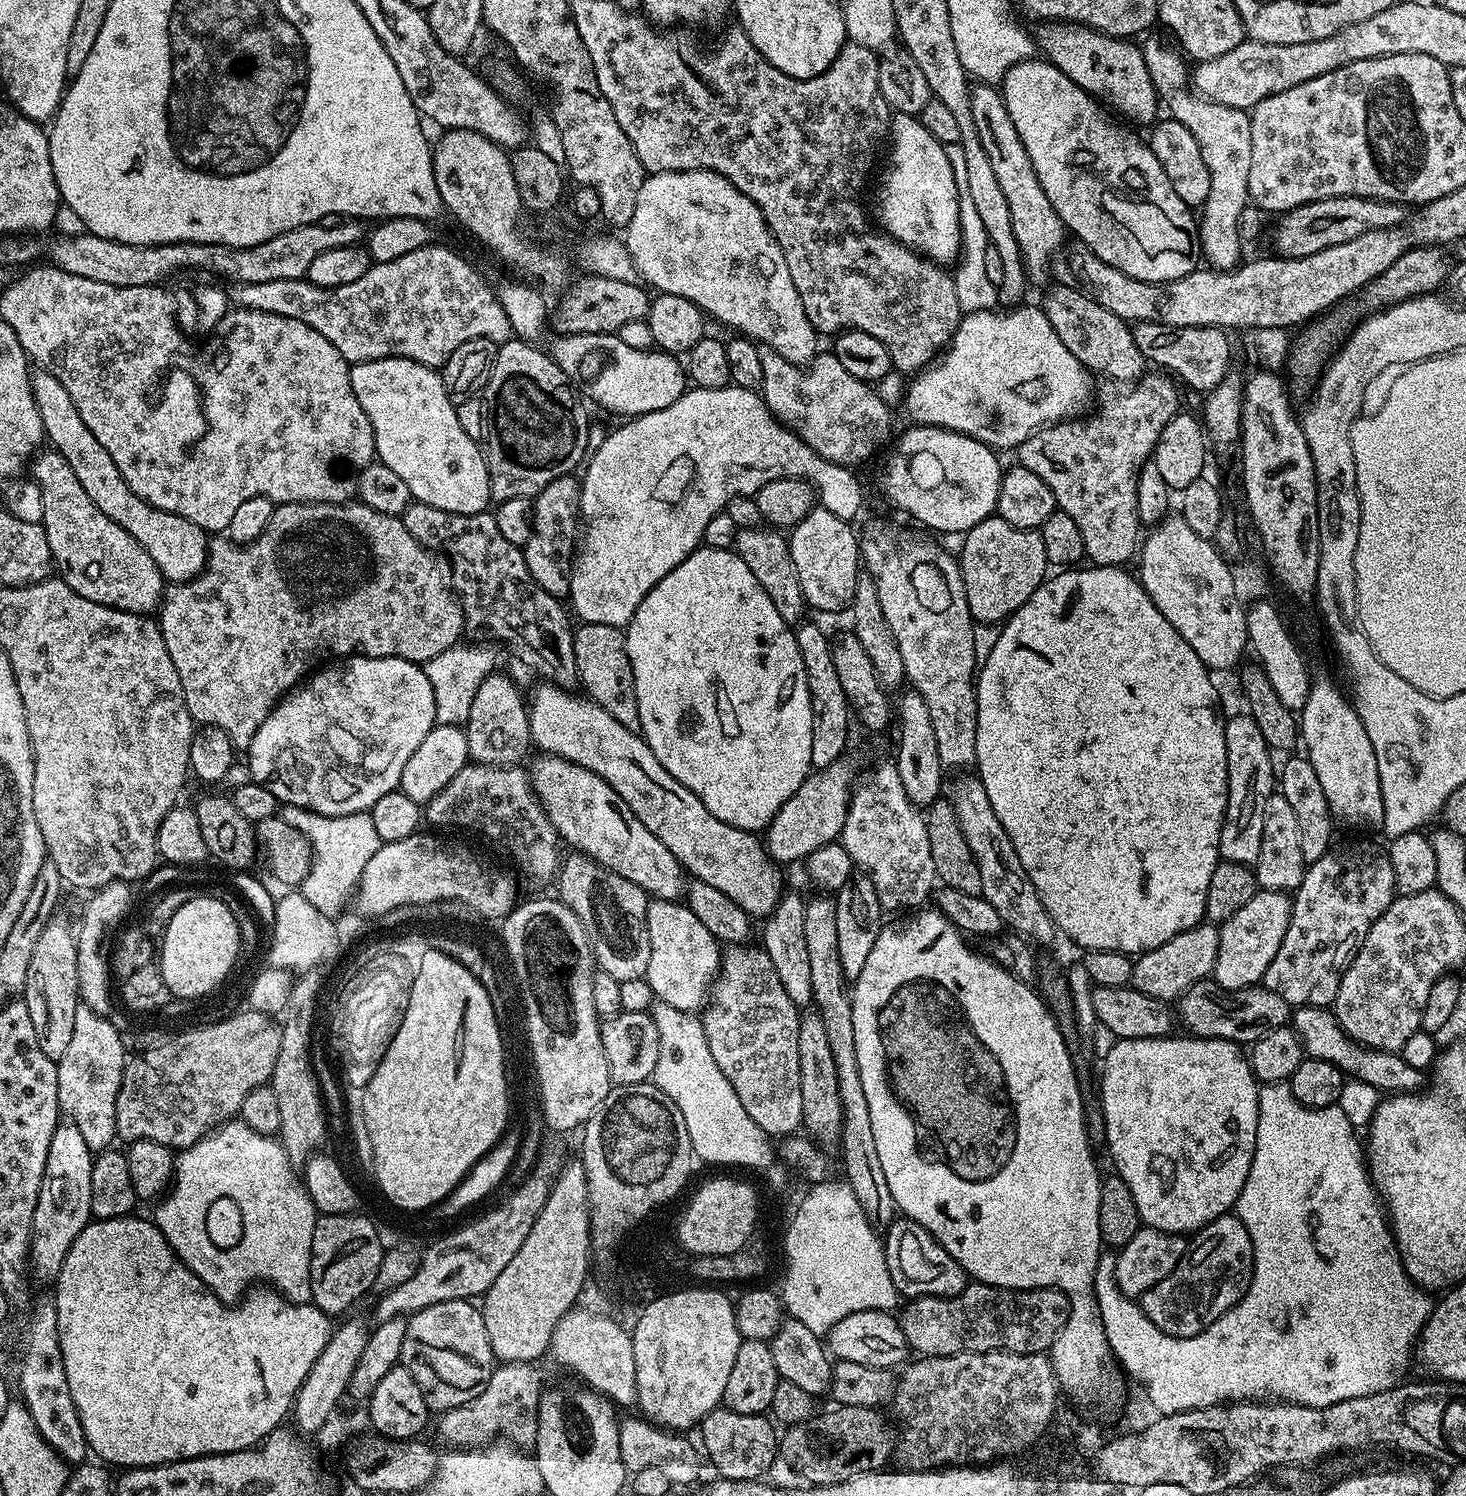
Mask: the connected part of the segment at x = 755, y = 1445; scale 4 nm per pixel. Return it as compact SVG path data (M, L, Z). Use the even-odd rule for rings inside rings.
M723 1406L706 1414L698 1425L701 1440L699 1443L702 1445L702 1452L707 1463L709 1460L716 1467L715 1475L725 1480L760 1480L767 1477L764 1475L771 1470L772 1463L778 1460L778 1432L775 1432L772 1426L774 1427L773 1421L767 1415L738 1414Z

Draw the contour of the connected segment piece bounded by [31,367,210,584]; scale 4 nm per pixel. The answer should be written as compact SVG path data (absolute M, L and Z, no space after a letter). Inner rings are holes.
M37 367L31 373L31 377L34 402L38 406L38 418L42 418L47 443L55 451L60 452L62 458L66 458L66 462L70 462L70 470L74 470L74 478L78 478L78 482L82 482L82 490L86 490L86 494L90 494L90 502L94 502L94 506L98 506L98 510L102 510L102 514L106 514L106 518L118 522L118 526L122 526L122 530L126 530L126 534L130 534L130 538L134 538L138 542L138 546L142 546L142 550L146 550L146 554L150 554L150 558L154 558L154 566L158 566L165 581L185 584L187 580L193 580L204 569L204 564L208 561L209 533L178 514L158 510L154 506L150 506L150 502L138 498L138 494L134 494L134 490L130 490L130 486L126 486L126 478L122 478L122 474L118 474L118 466L114 466L114 458L110 458L110 454L106 454L102 442L98 442L98 438L94 438L94 434L90 434L86 422L82 422L82 414L78 414L78 406L74 406L74 401L70 399L66 386L62 386L62 382L58 382L58 378L54 378L54 374L50 374L42 367Z

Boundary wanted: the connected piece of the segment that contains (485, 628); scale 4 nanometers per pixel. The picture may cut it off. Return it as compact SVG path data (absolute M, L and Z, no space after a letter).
M413 502L409 504L404 515L402 517L406 530L410 530L410 534L414 534L414 538L417 540L423 548L429 550L437 550L436 548L441 548L444 551L444 556L448 559L448 564L452 567L452 576L450 572L450 584L454 589L460 605L464 607L464 631L465 633L471 634L473 632L473 637L484 638L484 636L489 632L491 639L493 641L499 642L501 645L508 644L508 648L512 651L512 657L508 660L507 671L511 673L517 681L525 682L531 676L544 676L545 681L559 684L561 686L568 686L576 680L576 663L574 662L574 646L572 645L572 633L574 631L574 624L568 621L568 616L564 613L564 608L559 599L550 594L546 594L546 590L542 590L542 586L538 586L538 582L534 582L534 578L530 574L530 570L526 566L524 561L523 551L517 545L506 542L506 538L502 538L502 534L498 530L498 522L496 521L495 515L491 511L485 510L479 512L478 514L454 514L453 512L447 512L446 510L438 510L438 506L426 506L419 502Z

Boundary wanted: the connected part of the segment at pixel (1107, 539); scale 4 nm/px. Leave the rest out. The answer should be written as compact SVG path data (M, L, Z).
M1160 370L1149 371L1131 386L1121 386L1116 382L1101 384L1104 385L1101 388L1099 385L1095 393L1094 411L1091 414L1075 420L1061 420L1059 424L1050 424L1039 432L1033 432L1026 438L1026 442L1015 449L1014 456L1020 459L1017 460L1019 467L1034 470L1034 474L1038 474L1038 478L1050 486L1050 494L1054 494L1057 509L1074 518L1082 533L1085 557L1096 566L1124 566L1131 556L1133 559L1137 555L1142 540L1138 510L1140 467L1149 463L1155 453L1156 443L1166 422L1170 422L1170 418L1181 411L1181 389L1171 375Z

